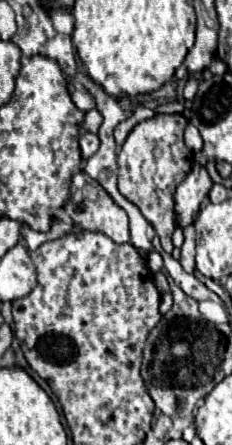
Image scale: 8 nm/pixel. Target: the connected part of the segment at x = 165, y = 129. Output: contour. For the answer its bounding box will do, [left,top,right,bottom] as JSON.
[118,115,194,253]

